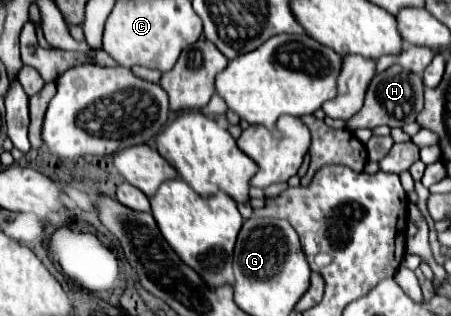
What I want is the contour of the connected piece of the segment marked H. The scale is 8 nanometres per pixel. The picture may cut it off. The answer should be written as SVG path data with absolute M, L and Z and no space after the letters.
M398 64L390 66L388 70L384 70L382 74L376 74L366 90L366 100L360 112L356 112L356 116L352 116L346 126L354 132L358 128L376 128L376 126L404 126L406 118L408 122L414 122L418 112L422 110L422 92L424 92L424 84L422 78L418 74L406 72L404 68L400 68Z

